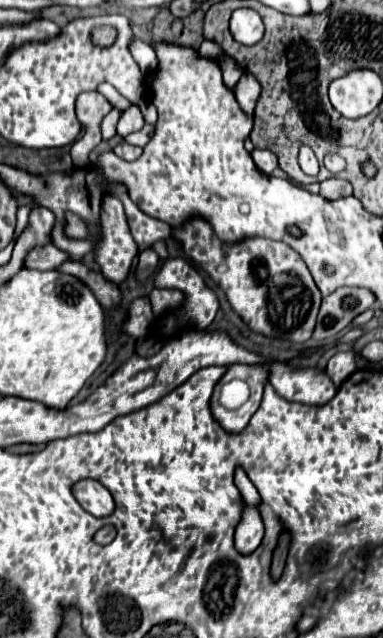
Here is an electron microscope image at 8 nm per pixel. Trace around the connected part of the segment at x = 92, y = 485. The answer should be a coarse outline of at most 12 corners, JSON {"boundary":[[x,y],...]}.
{"boundary":[[80,480],[72,492],[96,518],[114,512],[112,494],[96,480]]}

